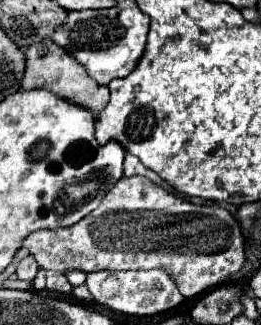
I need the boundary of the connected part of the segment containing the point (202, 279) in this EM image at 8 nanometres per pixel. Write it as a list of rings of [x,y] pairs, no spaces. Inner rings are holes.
[[[123,176],[115,186],[111,186],[101,204],[81,218],[71,228],[59,230],[39,230],[23,242],[25,248],[33,254],[37,264],[43,270],[81,270],[81,272],[99,272],[99,270],[151,270],[161,268],[171,274],[177,282],[179,292],[185,298],[197,296],[209,286],[219,286],[237,274],[245,262],[245,248],[243,248],[243,234],[241,228],[231,212],[213,204],[213,206],[199,206],[193,202],[175,196],[145,176]]]

